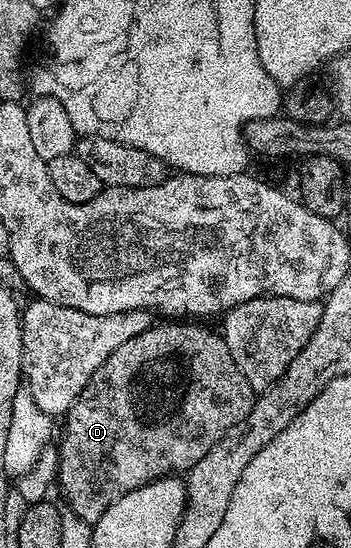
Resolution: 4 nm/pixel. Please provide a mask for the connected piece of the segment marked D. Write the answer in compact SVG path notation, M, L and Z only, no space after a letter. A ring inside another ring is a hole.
M199 322L163 323L167 324L152 323L150 328L137 334L137 338L129 338L129 342L124 342L118 350L113 350L113 354L109 354L109 358L105 358L105 362L101 362L98 370L91 375L85 390L81 390L77 402L73 402L70 412L65 417L67 425L63 428L63 441L58 441L57 444L59 449L59 479L57 484L60 489L63 487L63 496L67 499L68 506L71 507L68 508L70 515L81 518L89 525L95 525L101 518L101 514L105 514L105 510L109 510L109 506L113 506L113 502L125 498L125 494L129 494L146 484L152 484L154 480L163 480L166 476L190 472L193 466L197 466L197 462L201 462L201 458L205 458L205 454L209 454L209 450L213 450L215 443L230 428L243 421L249 414L249 410L253 410L255 405L257 393L249 386L245 374L241 374L237 362L233 362L233 354L229 354L229 346L216 329L214 332L211 328L202 328L199 325L202 323Z

